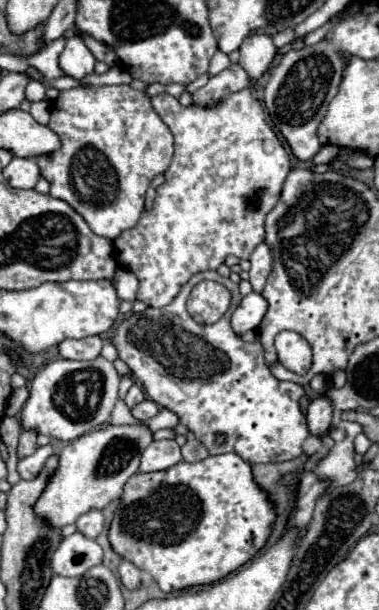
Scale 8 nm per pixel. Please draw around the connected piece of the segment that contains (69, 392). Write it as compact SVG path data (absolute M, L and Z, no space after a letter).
M103 357L93 361L57 359L47 363L31 381L31 395L21 411L23 431L35 431L61 441L73 441L109 421L117 403L119 375Z

